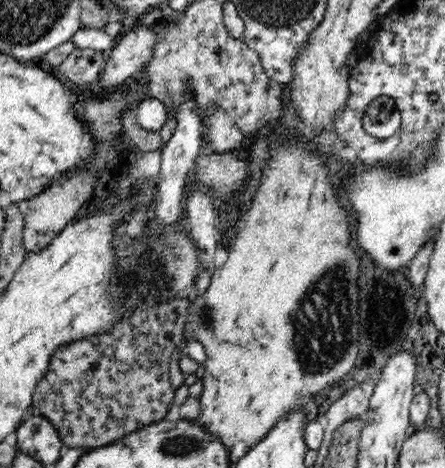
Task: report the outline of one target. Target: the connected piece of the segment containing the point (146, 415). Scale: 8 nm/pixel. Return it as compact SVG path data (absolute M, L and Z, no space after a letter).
M184 297L144 307L140 312L134 312L120 322L114 323L111 329L103 333L68 341L56 352L52 352L47 372L36 385L33 405L38 406L41 414L50 419L66 448L82 446L86 450L95 449L124 438L128 433L155 420L161 421L166 418L168 412L164 408L162 412L156 410L154 402L164 402L160 396L170 394L172 406L174 391L170 389L168 363L171 362L174 349L183 342L188 308L189 301Z

